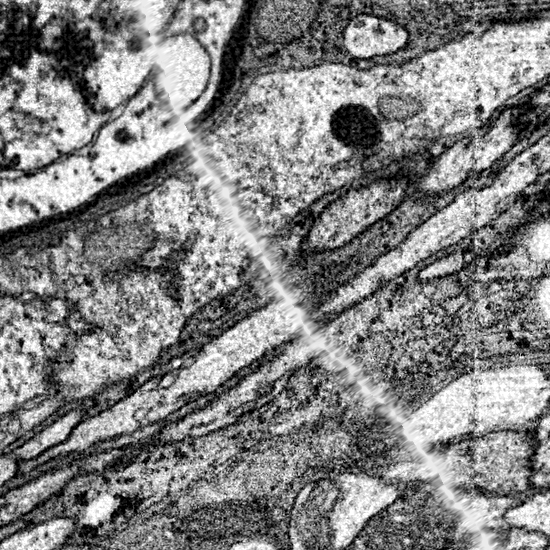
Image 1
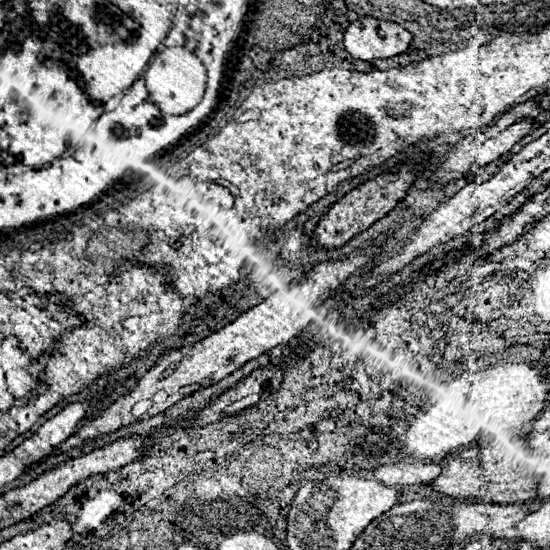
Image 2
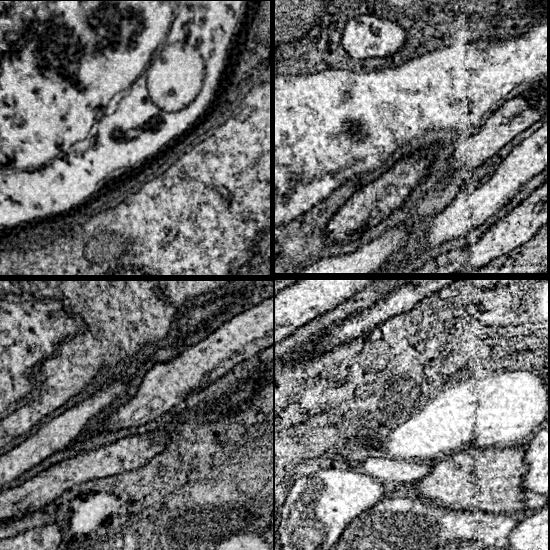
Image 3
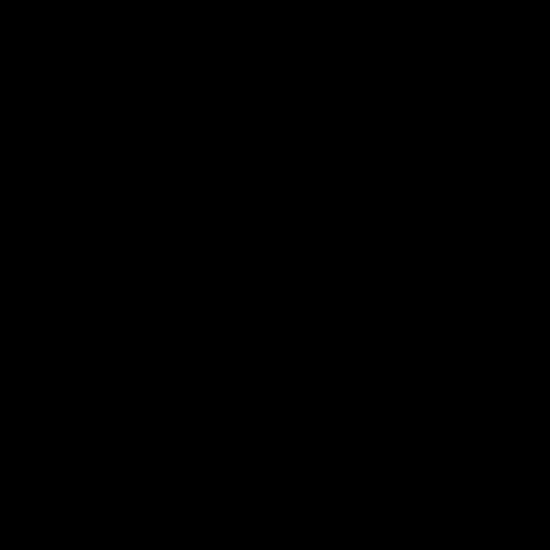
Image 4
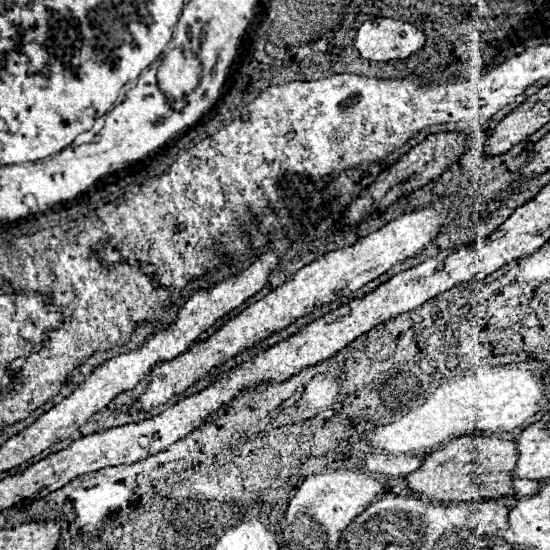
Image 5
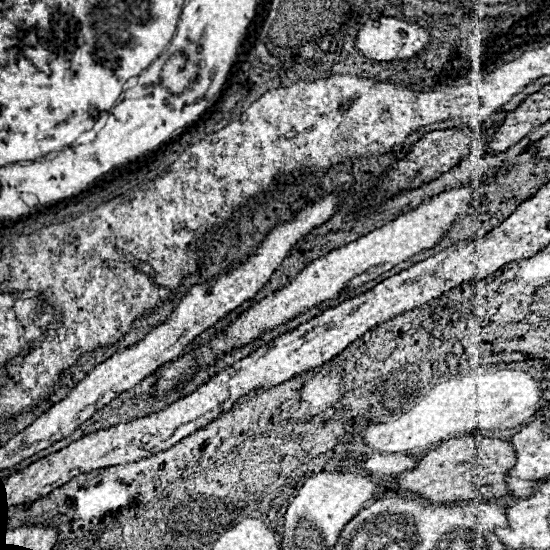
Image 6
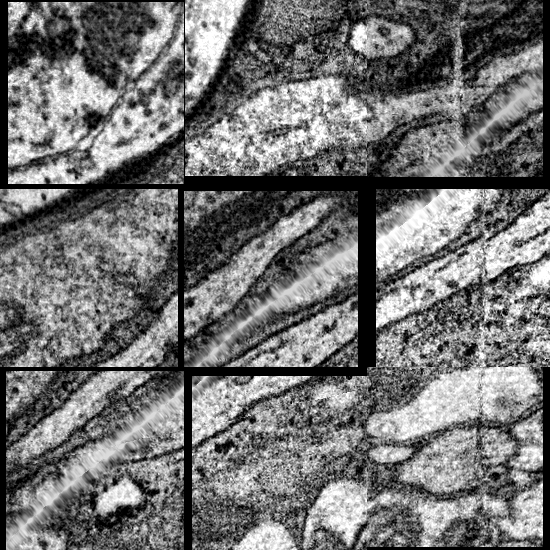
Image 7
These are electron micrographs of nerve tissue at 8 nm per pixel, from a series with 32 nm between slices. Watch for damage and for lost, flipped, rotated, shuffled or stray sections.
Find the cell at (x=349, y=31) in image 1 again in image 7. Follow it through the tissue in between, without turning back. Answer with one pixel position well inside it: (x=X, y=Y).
(x=373, y=37)

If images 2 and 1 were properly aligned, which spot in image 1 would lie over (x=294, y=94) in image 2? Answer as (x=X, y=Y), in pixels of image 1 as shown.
(x=297, y=88)

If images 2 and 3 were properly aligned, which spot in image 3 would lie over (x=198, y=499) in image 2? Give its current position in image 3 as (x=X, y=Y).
(x=194, y=508)

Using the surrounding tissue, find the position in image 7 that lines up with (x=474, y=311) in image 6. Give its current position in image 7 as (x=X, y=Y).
(x=480, y=315)

